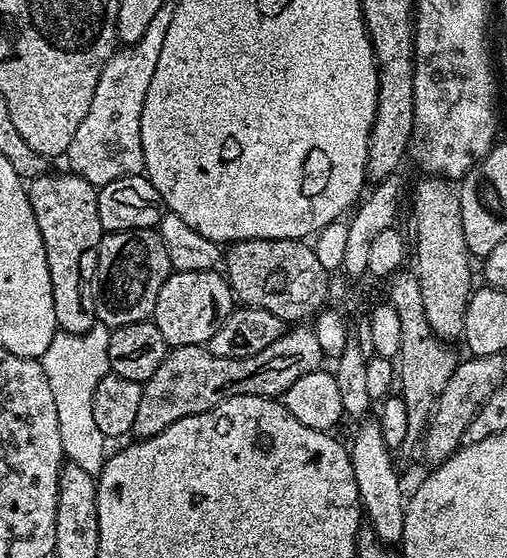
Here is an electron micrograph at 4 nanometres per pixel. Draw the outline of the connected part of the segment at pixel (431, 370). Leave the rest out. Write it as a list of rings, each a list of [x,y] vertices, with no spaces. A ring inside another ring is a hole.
[[[403,270],[397,273],[389,281],[389,284],[390,296],[388,296],[388,300],[400,314],[400,326],[402,327],[400,372],[401,375],[402,372],[406,375],[408,383],[415,383],[415,396],[414,400],[412,399],[414,407],[412,412],[412,432],[415,437],[421,438],[426,434],[426,425],[430,422],[432,405],[442,393],[442,386],[448,382],[450,373],[456,370],[456,366],[460,363],[460,356],[457,356],[454,352],[449,352],[446,349],[449,348],[447,341],[440,340],[428,324],[416,276],[409,271]]]

